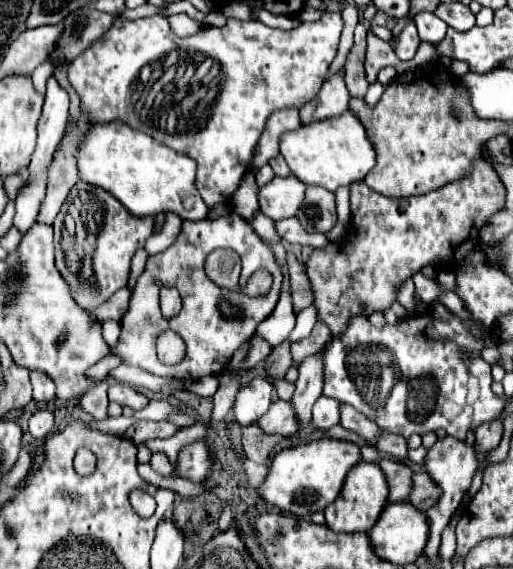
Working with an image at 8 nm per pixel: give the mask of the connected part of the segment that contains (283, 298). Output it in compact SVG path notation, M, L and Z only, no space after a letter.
M262 238L262 242L272 250L272 254L276 256L280 270L282 270L282 290L280 290L280 300L274 308L274 312L258 326L256 336L264 338L266 342L270 342L272 346L278 346L282 340L286 340L290 336L290 332L294 330L296 324L296 316L292 310L292 300L290 300L290 280L288 280L288 264L286 264L286 250L280 242L268 242Z

